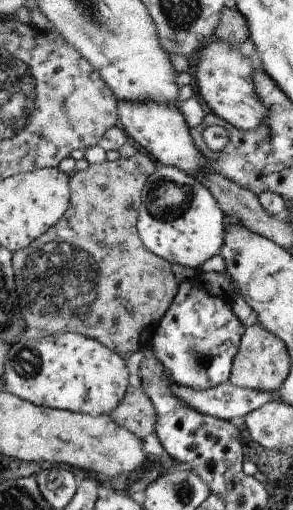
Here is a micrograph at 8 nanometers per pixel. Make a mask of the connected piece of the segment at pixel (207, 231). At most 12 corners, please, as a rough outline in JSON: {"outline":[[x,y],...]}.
{"outline":[[157,167],[135,228],[169,264],[219,253],[226,215],[196,179]]}

